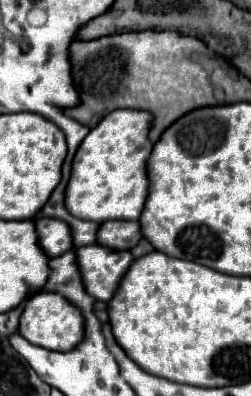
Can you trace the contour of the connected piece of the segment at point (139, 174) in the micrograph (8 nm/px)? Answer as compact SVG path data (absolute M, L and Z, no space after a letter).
M117 109L109 113L89 135L73 159L71 181L67 185L67 209L75 217L91 217L89 221L111 221L111 219L139 219L145 199L149 195L147 159L153 143L149 141L151 113L135 109Z

